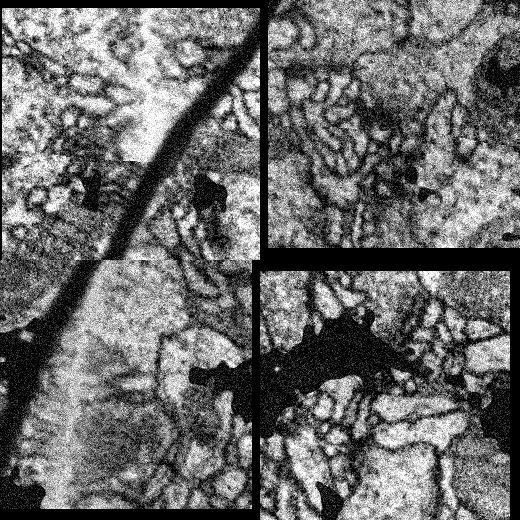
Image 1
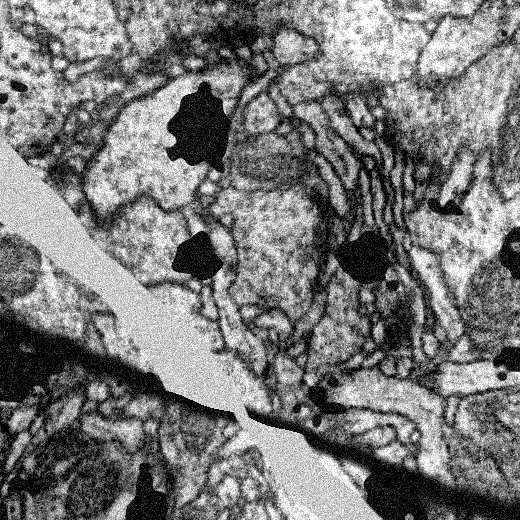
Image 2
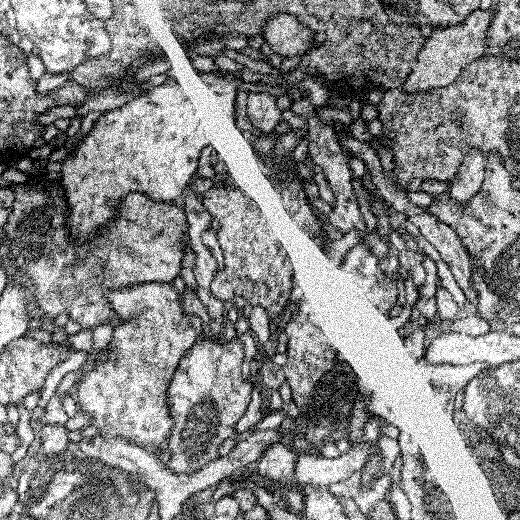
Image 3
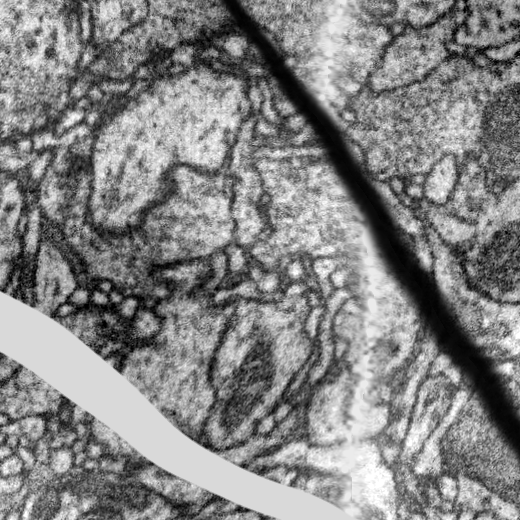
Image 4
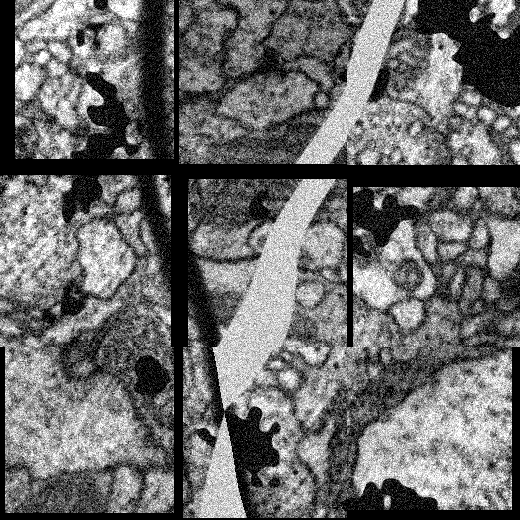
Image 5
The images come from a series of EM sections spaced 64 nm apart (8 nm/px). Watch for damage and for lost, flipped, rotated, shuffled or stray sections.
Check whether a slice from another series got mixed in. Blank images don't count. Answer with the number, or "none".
5

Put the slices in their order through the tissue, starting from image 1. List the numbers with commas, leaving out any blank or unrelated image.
1, 2, 3, 4

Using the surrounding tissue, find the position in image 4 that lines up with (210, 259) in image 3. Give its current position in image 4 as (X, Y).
(256, 225)

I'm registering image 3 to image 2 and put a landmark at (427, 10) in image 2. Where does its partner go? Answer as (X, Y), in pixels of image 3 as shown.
(425, 14)

